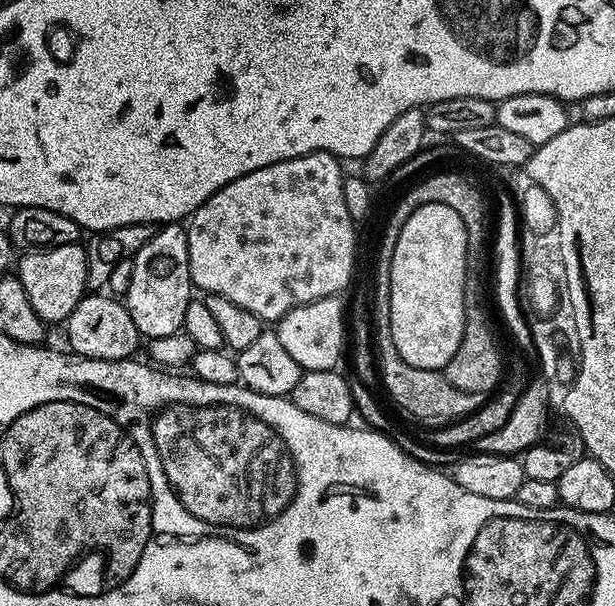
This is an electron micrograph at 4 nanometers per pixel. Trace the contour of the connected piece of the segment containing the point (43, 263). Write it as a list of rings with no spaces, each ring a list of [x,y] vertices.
[[[82,244],[52,245],[50,249],[37,249],[22,254],[17,276],[21,287],[25,287],[25,295],[29,295],[29,303],[33,303],[33,311],[42,321],[48,323],[66,322],[68,315],[77,307],[77,303],[88,292],[87,288],[87,250]]]

